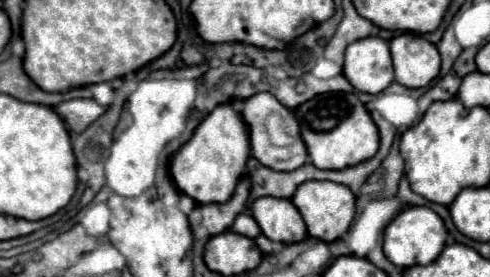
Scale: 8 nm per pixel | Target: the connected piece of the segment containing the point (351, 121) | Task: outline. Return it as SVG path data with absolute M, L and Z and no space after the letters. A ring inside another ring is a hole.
M335 92L315 96L313 100L301 104L301 108L295 108L295 114L301 124L301 136L307 144L309 160L321 170L341 170L355 166L363 160L373 158L379 148L379 130L357 94Z

